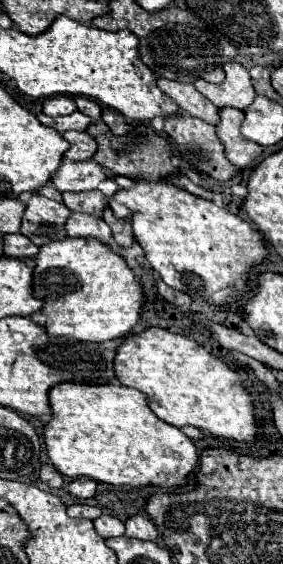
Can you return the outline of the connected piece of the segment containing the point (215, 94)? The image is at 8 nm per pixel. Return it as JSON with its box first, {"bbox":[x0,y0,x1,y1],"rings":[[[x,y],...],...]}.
{"bbox":[194,61,256,111],"rings":[[[232,61],[226,65],[224,71],[226,71],[224,83],[214,85],[214,83],[206,83],[204,79],[198,79],[194,83],[194,87],[220,109],[222,107],[234,107],[234,109],[244,111],[256,97],[248,69],[242,67],[240,63]]]}

